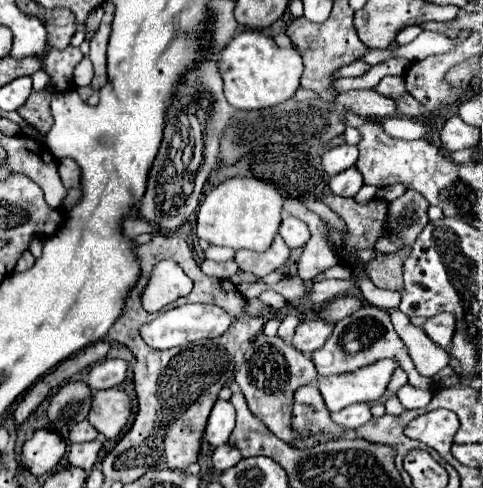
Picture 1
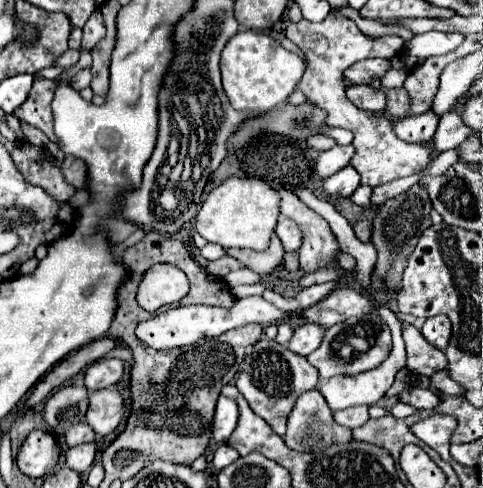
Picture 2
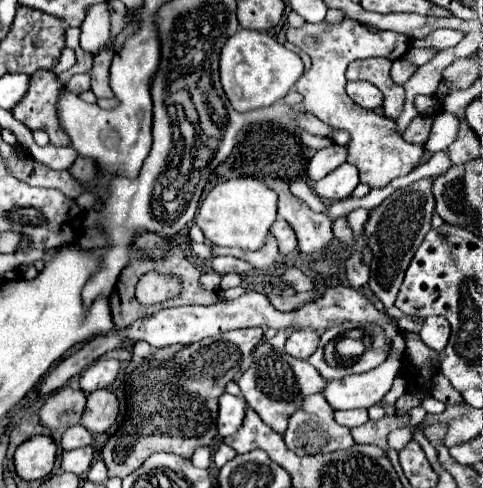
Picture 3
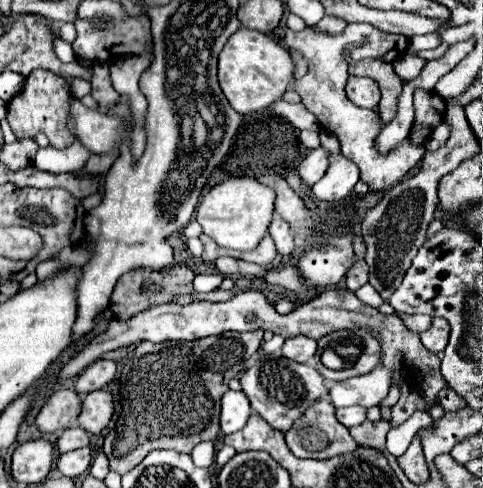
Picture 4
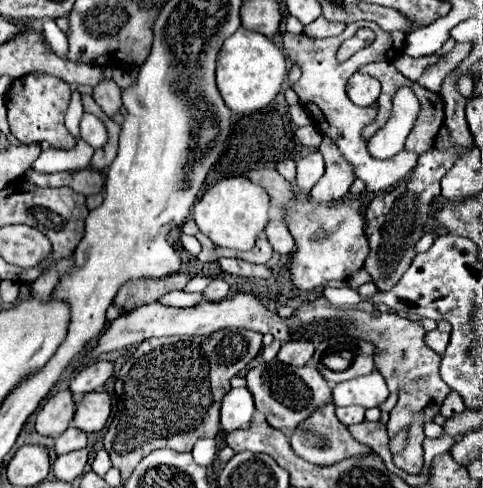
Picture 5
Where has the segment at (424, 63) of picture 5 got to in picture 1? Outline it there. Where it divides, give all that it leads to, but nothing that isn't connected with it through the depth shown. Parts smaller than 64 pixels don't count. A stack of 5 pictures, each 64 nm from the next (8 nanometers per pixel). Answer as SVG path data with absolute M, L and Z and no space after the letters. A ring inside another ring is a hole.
M386 76L386 78L380 80L380 84L374 90L380 92L382 96L386 96L386 98L396 100L396 98L406 94L404 92L404 78L402 76Z

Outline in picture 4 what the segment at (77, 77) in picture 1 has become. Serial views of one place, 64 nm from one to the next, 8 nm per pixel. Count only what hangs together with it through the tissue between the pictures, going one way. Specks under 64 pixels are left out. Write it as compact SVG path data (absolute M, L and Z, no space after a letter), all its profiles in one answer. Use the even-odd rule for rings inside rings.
M74 78L74 80L70 80L70 92L74 98L80 100L82 96L90 94L90 82L86 82L84 78Z

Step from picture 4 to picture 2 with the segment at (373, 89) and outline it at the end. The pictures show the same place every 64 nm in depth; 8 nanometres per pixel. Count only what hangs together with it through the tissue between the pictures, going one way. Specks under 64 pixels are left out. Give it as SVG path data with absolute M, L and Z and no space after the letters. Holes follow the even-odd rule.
M352 86L346 90L346 96L348 100L362 108L362 110L370 110L370 112L384 112L386 110L386 94L382 90L376 90L376 88L370 88L370 86Z

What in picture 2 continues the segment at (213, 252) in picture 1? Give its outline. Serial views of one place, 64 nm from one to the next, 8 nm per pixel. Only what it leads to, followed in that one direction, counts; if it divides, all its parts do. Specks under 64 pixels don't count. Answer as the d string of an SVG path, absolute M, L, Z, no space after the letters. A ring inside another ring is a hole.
M206 244L206 246L200 250L200 254L202 254L206 260L216 260L216 258L226 256L226 248L216 246L216 244Z

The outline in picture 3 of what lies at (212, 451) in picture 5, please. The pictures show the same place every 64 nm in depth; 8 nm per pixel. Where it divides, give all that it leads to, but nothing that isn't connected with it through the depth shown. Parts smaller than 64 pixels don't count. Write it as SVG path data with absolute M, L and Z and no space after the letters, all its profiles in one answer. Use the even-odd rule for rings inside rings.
M198 448L198 452L192 456L192 464L198 468L208 468L210 466L210 450Z

